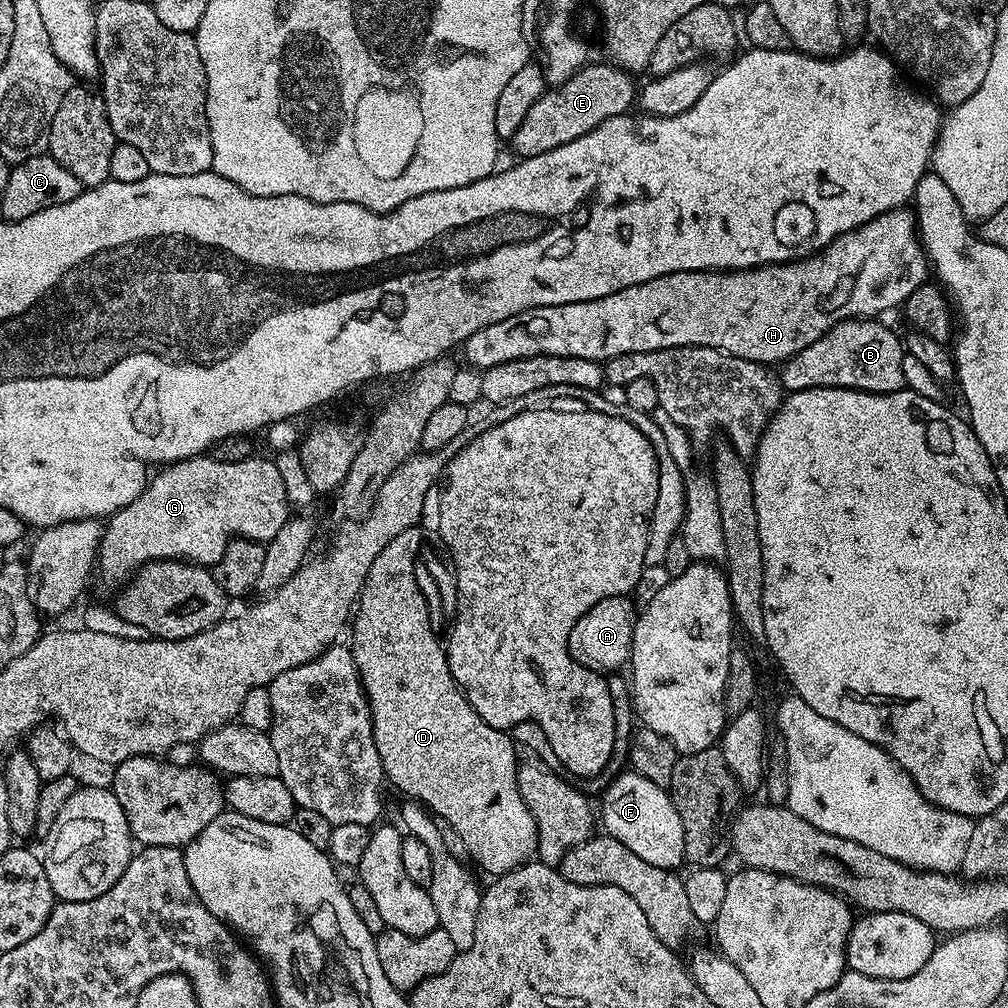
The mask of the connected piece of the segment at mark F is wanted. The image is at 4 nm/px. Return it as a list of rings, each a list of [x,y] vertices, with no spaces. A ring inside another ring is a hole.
[[[625,770],[611,777],[608,789],[598,804],[598,816],[604,819],[603,831],[614,837],[626,850],[634,850],[642,862],[650,862],[650,866],[679,869],[684,859],[684,831],[682,820],[678,818],[678,810],[674,810],[671,795],[659,788],[654,782],[642,778],[642,774]]]

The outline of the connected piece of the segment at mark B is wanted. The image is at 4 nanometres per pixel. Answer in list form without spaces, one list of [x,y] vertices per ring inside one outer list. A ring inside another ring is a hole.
[[[876,318],[841,320],[818,342],[806,346],[797,356],[783,361],[778,379],[788,392],[807,388],[858,388],[865,392],[899,392],[905,387],[902,362],[906,349],[900,340]]]

